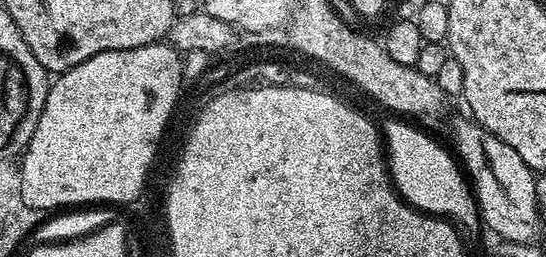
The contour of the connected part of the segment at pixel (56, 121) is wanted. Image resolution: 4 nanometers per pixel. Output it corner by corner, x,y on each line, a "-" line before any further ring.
169,44
109,50
53,79
36,132
32,132
32,140
20,158
22,195
35,212
54,212
83,204
118,204
122,198
130,198
138,186
147,189
143,174
147,174
146,162
150,162
154,138
163,141
178,93
184,89
182,60
183,55

